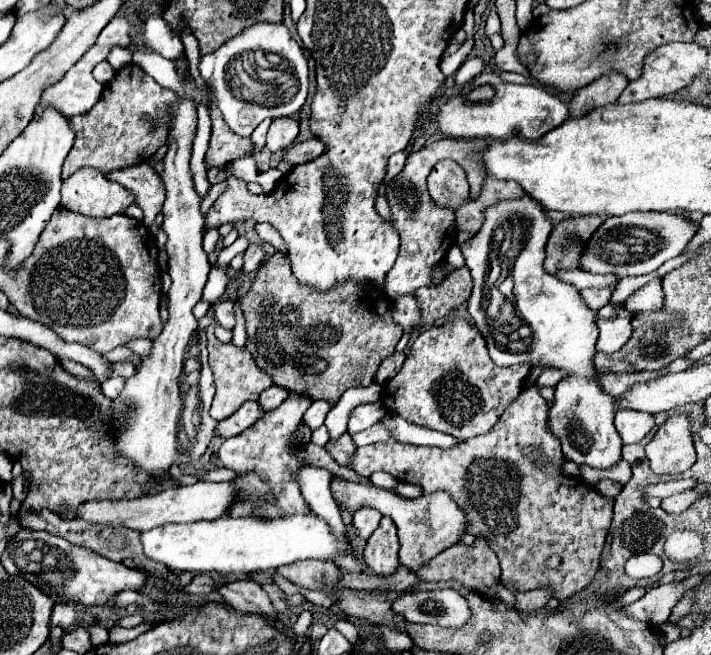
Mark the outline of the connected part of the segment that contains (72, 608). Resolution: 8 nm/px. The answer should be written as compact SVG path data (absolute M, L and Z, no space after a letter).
M70 601L54 607L54 613L52 613L52 625L70 627L70 625L74 625L74 619L76 619L76 605L70 605Z

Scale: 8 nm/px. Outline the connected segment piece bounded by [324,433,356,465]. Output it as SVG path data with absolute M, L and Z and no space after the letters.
M344 433L340 439L328 441L324 449L326 449L326 451L332 455L332 459L336 459L340 465L348 465L348 463L350 463L350 457L352 457L350 453L356 451L356 445L352 443L350 435Z

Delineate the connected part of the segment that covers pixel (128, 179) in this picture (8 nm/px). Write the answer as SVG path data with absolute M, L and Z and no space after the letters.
M142 163L130 169L106 173L106 177L112 181L118 181L126 189L130 187L132 193L136 193L136 203L144 211L144 225L156 235L158 229L154 227L154 217L162 213L162 201L164 201L158 173L148 163Z

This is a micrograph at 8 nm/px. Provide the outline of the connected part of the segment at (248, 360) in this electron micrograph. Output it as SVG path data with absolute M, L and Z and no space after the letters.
M208 327L208 351L210 351L210 367L214 373L214 385L216 395L210 407L210 415L216 421L222 421L236 413L244 401L258 401L260 393L272 385L272 379L268 373L262 373L250 353L246 349L238 349L236 345L224 345L216 339L214 327Z

